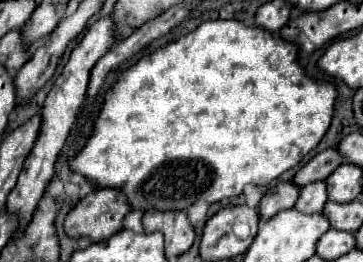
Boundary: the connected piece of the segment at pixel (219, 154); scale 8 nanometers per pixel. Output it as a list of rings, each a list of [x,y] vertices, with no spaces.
[[[214,19],[214,21],[204,21],[196,31],[188,33],[186,37],[168,43],[160,47],[158,51],[142,57],[132,65],[130,69],[122,71],[118,77],[118,83],[114,89],[106,95],[104,107],[100,111],[100,117],[96,119],[92,137],[88,139],[86,147],[70,161],[70,167],[88,177],[96,187],[114,187],[122,189],[134,209],[158,209],[158,211],[174,211],[174,209],[188,209],[196,201],[204,199],[208,203],[220,201],[224,197],[234,197],[240,195],[244,185],[268,185],[272,179],[280,177],[284,171],[290,167],[298,165],[304,155],[308,155],[324,137],[328,131],[332,117],[334,117],[334,103],[338,97],[338,89],[334,83],[320,81],[314,77],[308,77],[304,67],[298,63],[298,45],[284,41],[282,37],[276,37],[274,33],[256,27],[256,25],[244,25],[240,21],[224,21],[224,19]]]

